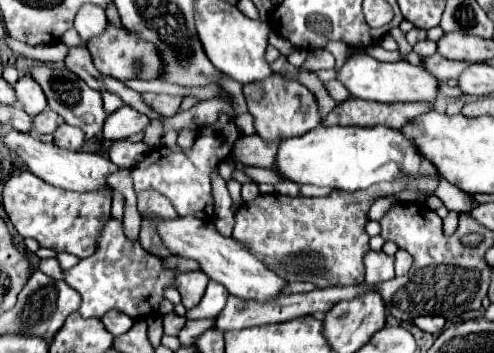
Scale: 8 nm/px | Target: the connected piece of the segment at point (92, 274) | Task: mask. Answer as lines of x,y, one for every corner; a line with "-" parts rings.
111,219
99,235
97,253
67,269
65,283
81,293
83,303
79,313
85,319
103,317
111,309
119,309
135,319
157,311
163,301
163,289
167,285
175,285
175,275
177,273
167,269
159,257
147,253
139,243
131,243
123,233
123,225

